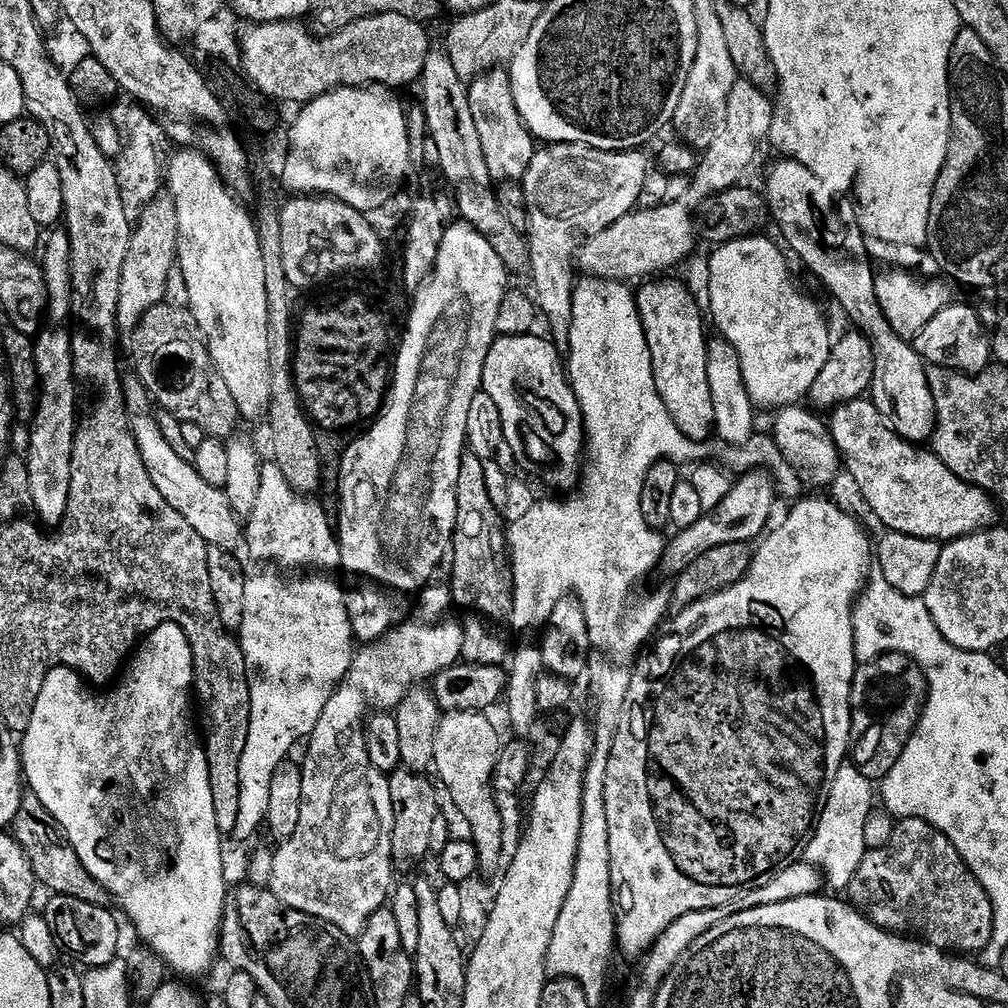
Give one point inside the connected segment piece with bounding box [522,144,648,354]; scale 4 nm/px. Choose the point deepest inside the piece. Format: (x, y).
(570, 192)

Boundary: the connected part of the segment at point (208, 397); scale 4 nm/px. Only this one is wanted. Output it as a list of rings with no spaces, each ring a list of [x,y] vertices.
[[[165,302],[151,308],[135,330],[136,341],[132,344],[133,350],[136,351],[135,375],[140,377],[140,381],[148,388],[148,395],[163,411],[191,426],[200,426],[208,438],[228,438],[237,431],[236,423],[241,423],[242,420],[234,402],[234,394],[230,394],[226,382],[222,382],[222,374],[216,372],[208,353],[208,345],[204,343],[200,327],[191,311],[179,312],[178,309],[171,308],[170,304]]]

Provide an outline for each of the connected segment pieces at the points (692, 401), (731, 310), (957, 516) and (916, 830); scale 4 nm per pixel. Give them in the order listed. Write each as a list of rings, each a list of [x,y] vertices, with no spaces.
[[[656,278],[651,282],[641,283],[638,291],[635,293],[636,305],[640,311],[640,317],[642,318],[642,326],[644,327],[644,333],[646,334],[646,342],[650,346],[650,358],[652,359],[652,369],[654,370],[654,382],[656,383],[656,389],[658,394],[662,398],[662,402],[666,402],[666,410],[670,410],[670,418],[674,418],[674,426],[678,426],[678,430],[682,430],[682,434],[686,434],[686,438],[697,442],[704,442],[713,435],[716,423],[714,422],[714,398],[710,398],[710,380],[706,378],[706,366],[708,365],[708,342],[709,337],[704,336],[704,320],[700,317],[700,308],[696,305],[694,297],[688,293],[688,288],[684,284],[679,284],[676,280],[660,280],[664,278]]]
[[[764,234],[743,236],[719,245],[708,260],[708,308],[712,311],[712,320],[720,331],[717,333],[728,340],[734,350],[738,350],[746,390],[753,405],[760,410],[779,410],[799,405],[814,382],[818,382],[818,374],[822,374],[822,366],[826,366],[834,343],[834,335],[828,329],[823,310],[816,305],[814,297],[807,296],[796,285],[788,269],[789,257],[780,253],[781,245],[773,240],[767,240]]]
[[[870,399],[839,404],[831,409],[830,416],[830,431],[843,467],[887,531],[947,542],[995,525],[1000,512],[992,497],[959,480],[935,452],[900,437]]]
[[[901,819],[895,825],[893,836],[890,838],[889,844],[882,849],[874,849],[867,851],[863,862],[858,866],[857,872],[853,876],[853,880],[846,889],[847,895],[850,897],[851,903],[856,911],[863,912],[869,920],[878,928],[883,928],[885,932],[890,932],[905,938],[915,938],[921,942],[927,942],[933,948],[940,949],[941,952],[949,954],[979,954],[987,946],[991,940],[991,932],[994,930],[994,910],[992,909],[992,899],[986,894],[986,890],[982,890],[982,886],[978,882],[978,878],[974,878],[972,871],[966,866],[966,862],[958,854],[958,850],[954,850],[954,846],[945,836],[942,835],[937,828],[930,826],[921,820],[905,820]]]

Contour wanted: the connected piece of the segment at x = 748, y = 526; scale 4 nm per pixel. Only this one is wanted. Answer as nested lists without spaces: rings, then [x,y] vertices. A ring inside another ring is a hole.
[[[757,469],[743,473],[733,483],[728,496],[720,502],[717,508],[708,513],[703,513],[694,526],[690,526],[688,529],[684,530],[678,530],[674,534],[675,538],[678,539],[678,544],[680,544],[682,552],[686,554],[686,565],[690,566],[690,564],[694,563],[702,554],[708,552],[708,550],[712,550],[712,548],[716,548],[716,546],[722,546],[722,544],[728,543],[749,543],[753,541],[752,538],[755,537],[754,539],[757,539],[767,529],[766,524],[774,510],[775,500],[778,500],[778,494],[775,481],[770,472]]]

